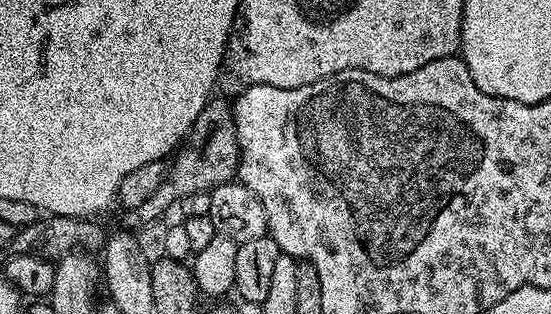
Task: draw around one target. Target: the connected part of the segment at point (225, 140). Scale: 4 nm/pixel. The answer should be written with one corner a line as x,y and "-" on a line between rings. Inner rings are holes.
214,96
203,107
203,111
199,111
199,119
195,119
195,123
189,128
188,137
172,161
155,195
151,195
151,199
144,200
139,203
139,207
124,214
126,223
133,225
129,227
140,227
152,221
160,221
172,205
174,208
187,195
195,195
195,191
208,193
209,190
226,185
237,177
237,168
241,162
239,139
233,122
233,106
224,96

